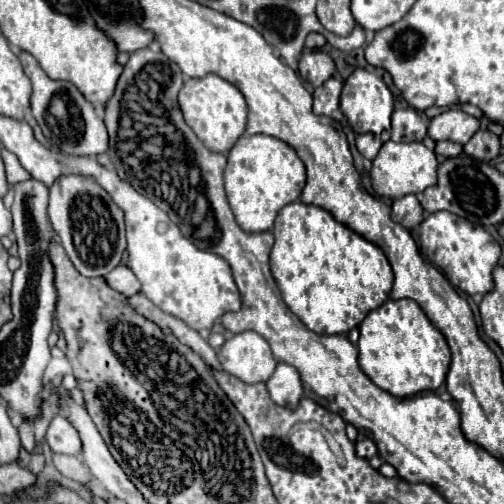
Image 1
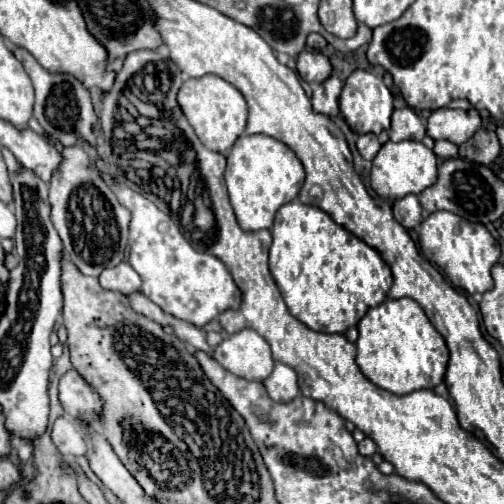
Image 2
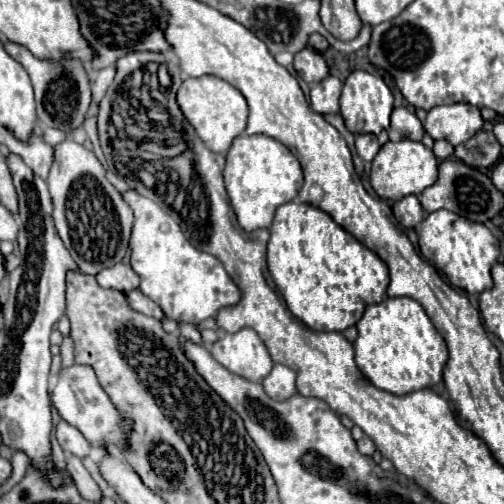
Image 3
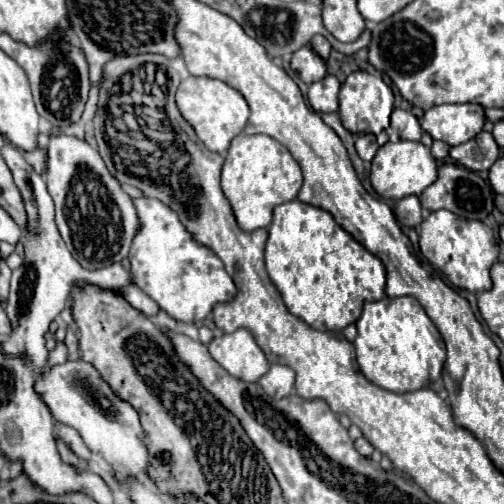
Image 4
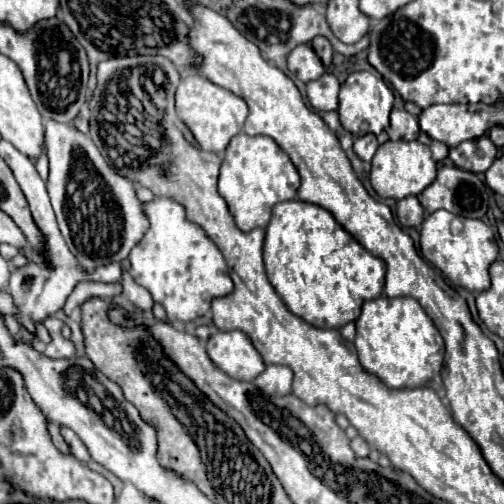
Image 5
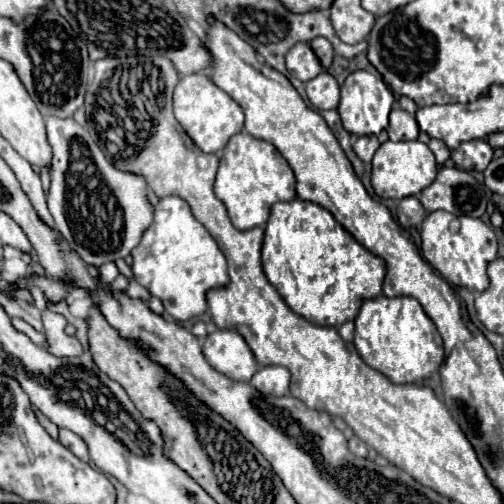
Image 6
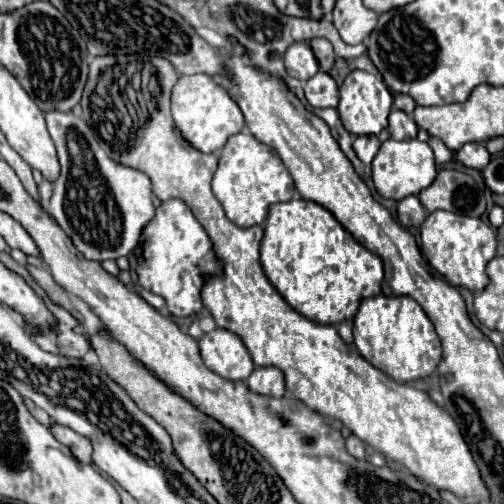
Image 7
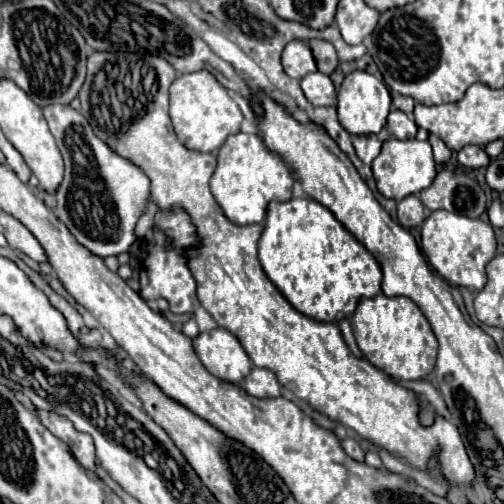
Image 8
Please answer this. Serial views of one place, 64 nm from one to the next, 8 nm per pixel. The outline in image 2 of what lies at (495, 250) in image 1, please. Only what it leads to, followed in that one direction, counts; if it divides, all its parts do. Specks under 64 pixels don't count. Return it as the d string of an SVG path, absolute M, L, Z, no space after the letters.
M434 212L430 214L422 226L420 226L420 252L434 262L442 270L442 274L450 280L454 288L462 288L466 294L484 294L492 290L492 276L490 270L500 258L500 244L494 240L494 236L482 226L482 224L472 224L464 220L462 216L456 216L452 212Z

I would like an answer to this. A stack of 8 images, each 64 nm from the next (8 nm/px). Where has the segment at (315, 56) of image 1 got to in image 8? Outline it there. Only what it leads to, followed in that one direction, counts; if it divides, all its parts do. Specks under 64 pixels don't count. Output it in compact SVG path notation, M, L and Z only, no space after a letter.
M292 40L282 52L282 66L290 78L302 80L306 74L316 72L316 60L306 42Z

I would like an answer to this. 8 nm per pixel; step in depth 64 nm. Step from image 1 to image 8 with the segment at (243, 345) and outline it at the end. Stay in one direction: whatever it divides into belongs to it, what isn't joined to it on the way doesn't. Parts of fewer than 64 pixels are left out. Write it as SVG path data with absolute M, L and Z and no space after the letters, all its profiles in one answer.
M226 328L200 332L200 336L194 338L194 348L206 370L220 380L238 384L252 370L252 362L240 340Z

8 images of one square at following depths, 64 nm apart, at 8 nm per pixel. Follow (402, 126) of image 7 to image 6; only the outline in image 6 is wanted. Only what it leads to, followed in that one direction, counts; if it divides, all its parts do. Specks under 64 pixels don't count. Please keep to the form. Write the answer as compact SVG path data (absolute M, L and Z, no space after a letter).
M400 108L390 112L390 126L386 130L390 140L416 140L420 132L416 118Z

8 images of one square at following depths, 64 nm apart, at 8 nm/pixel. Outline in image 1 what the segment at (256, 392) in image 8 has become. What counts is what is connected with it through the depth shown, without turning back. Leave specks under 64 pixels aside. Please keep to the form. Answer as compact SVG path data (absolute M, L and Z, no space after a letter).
M278 364L274 374L270 376L270 380L266 382L266 388L270 392L270 398L276 404L290 408L290 410L294 410L304 396L304 388L300 384L300 374L290 364Z

